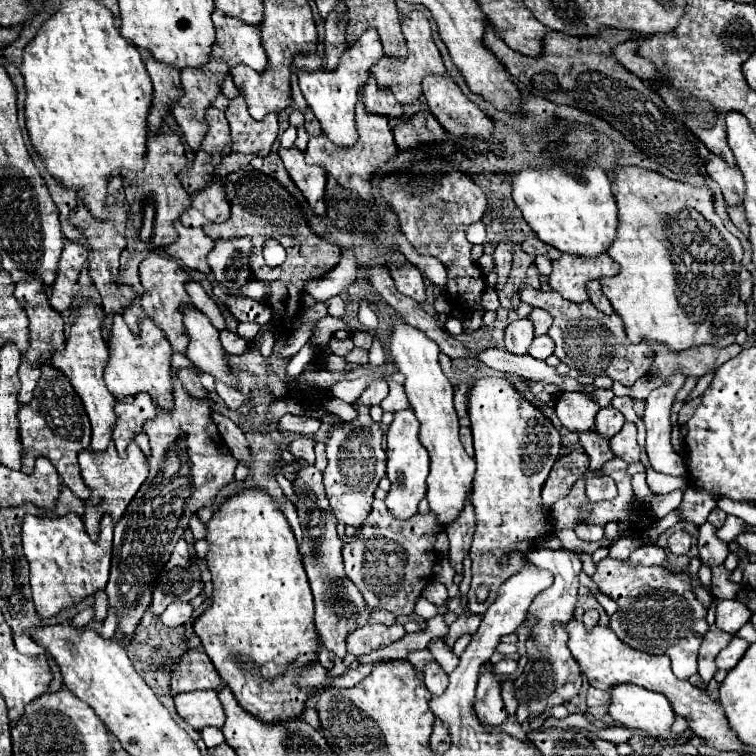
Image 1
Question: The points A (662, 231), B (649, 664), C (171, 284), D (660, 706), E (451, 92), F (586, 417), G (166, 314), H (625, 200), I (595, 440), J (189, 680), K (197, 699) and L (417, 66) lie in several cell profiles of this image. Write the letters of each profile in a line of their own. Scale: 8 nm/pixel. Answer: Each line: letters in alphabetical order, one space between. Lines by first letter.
A H
B
C G
D
E
F
I
J
K
L

